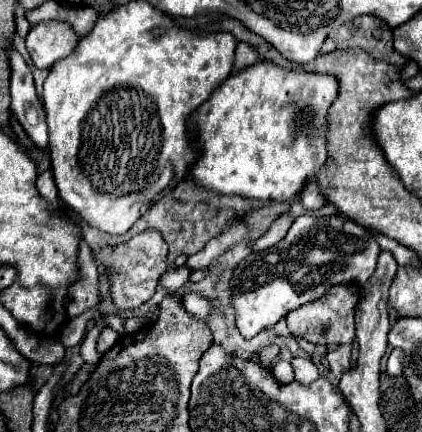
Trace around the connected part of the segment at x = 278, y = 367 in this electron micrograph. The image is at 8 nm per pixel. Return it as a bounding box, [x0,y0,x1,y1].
[272,362,294,384]

